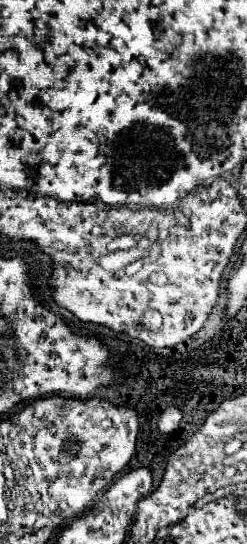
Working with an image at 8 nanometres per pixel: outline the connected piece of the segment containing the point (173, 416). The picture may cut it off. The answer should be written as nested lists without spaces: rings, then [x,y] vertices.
[[[176,404],[168,406],[160,414],[160,418],[158,418],[158,430],[160,430],[160,434],[164,434],[164,436],[173,435],[178,431],[183,416],[184,412],[180,406],[176,406]]]

